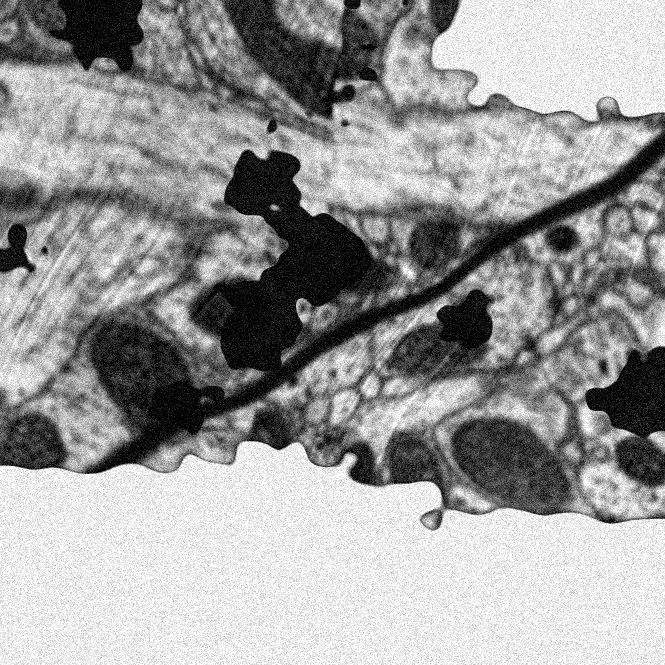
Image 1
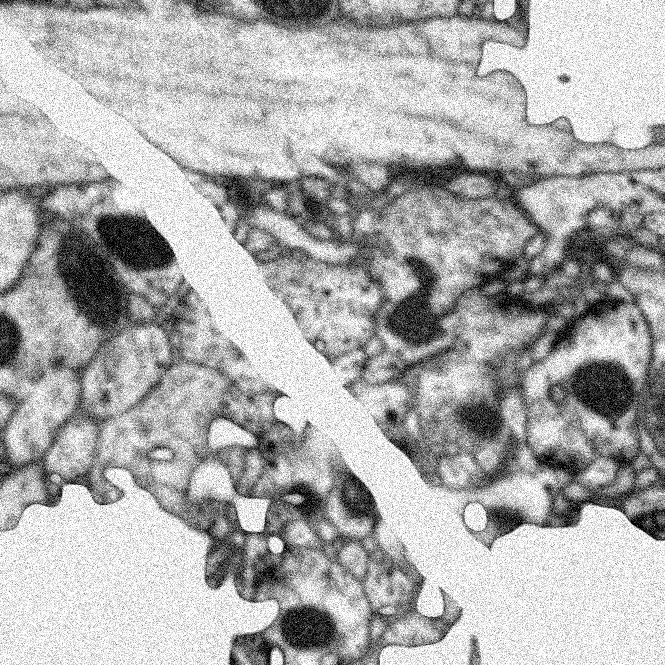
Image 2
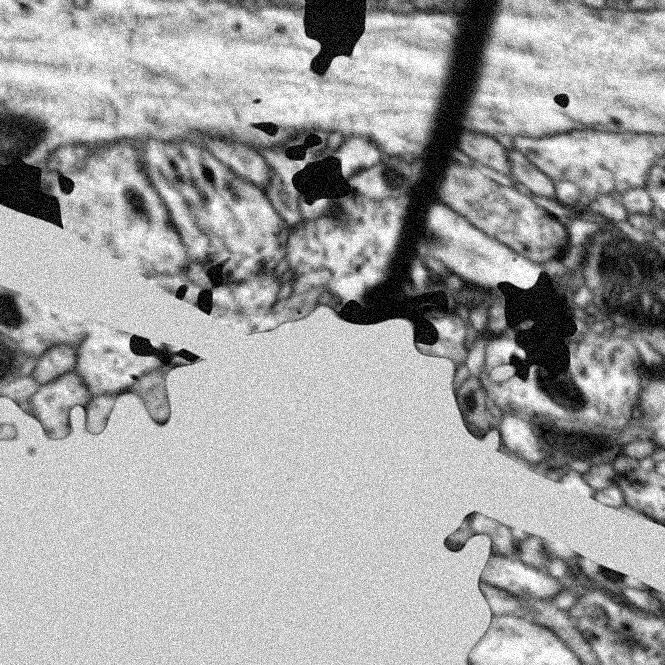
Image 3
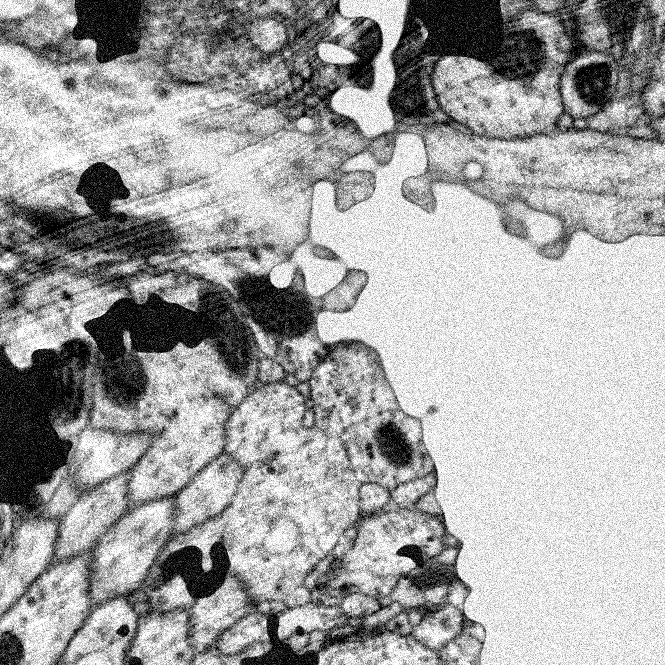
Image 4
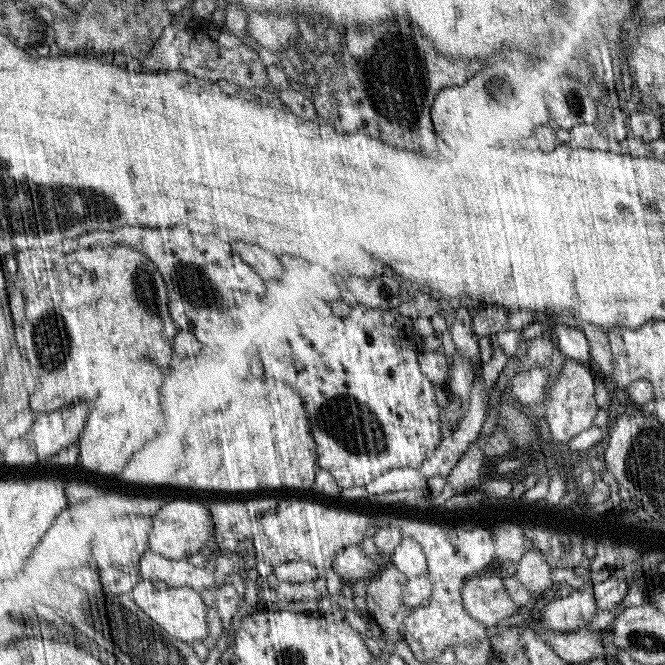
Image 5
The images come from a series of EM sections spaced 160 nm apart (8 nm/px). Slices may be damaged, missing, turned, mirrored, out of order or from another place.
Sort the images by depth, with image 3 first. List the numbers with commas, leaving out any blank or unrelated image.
3, 5, 4, 2, 1

